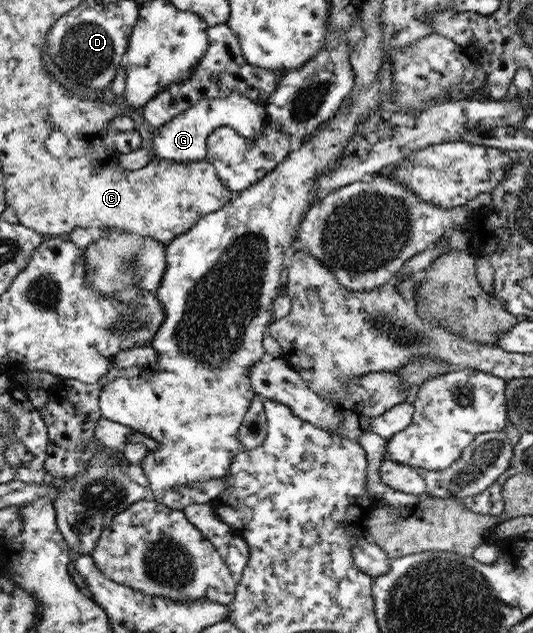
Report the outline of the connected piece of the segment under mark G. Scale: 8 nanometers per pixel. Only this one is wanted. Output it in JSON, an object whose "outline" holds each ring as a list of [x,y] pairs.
{"outline":[[[233,92],[223,99],[202,99],[190,110],[171,119],[165,126],[156,129],[153,137],[155,159],[167,159],[173,163],[193,163],[206,159],[206,142],[219,127],[231,127],[249,142],[255,142],[270,123],[265,103],[257,103],[241,92]]]}

